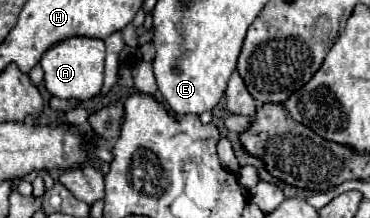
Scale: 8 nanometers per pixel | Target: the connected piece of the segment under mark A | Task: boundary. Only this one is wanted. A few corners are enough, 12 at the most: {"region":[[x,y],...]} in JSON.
{"region":[[67,38],[43,54],[45,86],[85,102],[103,88],[105,44]]}

